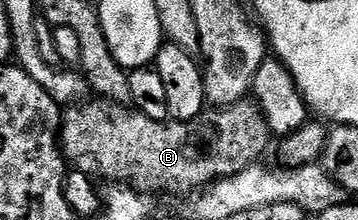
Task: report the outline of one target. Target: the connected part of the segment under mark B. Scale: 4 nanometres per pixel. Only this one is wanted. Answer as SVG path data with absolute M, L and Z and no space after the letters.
M91 98L76 103L63 112L59 142L64 160L74 171L83 172L92 178L103 175L105 179L111 180L107 182L126 182L144 193L156 194L155 192L167 191L194 193L216 180L235 176L250 164L260 163L264 159L263 151L273 143L273 137L263 111L258 104L247 98L238 100L227 108L205 110L192 120L154 120L132 110L126 104Z

